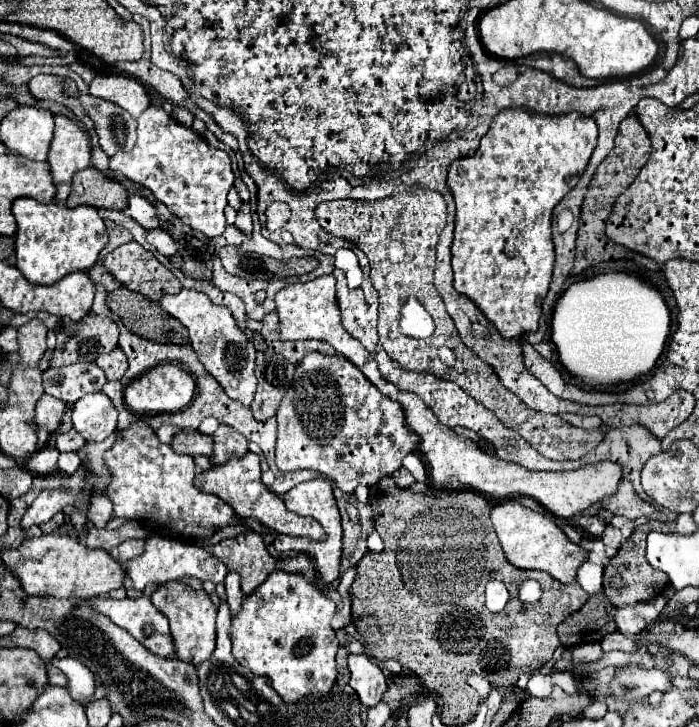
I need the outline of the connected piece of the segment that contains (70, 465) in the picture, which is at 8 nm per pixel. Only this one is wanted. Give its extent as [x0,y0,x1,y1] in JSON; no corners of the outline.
[59,453,81,475]

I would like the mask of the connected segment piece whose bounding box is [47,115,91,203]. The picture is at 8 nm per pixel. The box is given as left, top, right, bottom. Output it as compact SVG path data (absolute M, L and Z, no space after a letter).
M55 115L55 137L47 157L57 185L57 201L65 203L71 191L71 179L77 171L91 165L91 145L85 131L65 115Z

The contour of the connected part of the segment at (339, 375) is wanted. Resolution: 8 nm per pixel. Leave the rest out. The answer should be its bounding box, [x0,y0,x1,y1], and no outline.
[277,353,419,493]

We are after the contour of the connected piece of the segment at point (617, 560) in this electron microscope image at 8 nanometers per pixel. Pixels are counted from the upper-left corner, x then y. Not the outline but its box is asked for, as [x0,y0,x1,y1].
[603,519,667,607]

